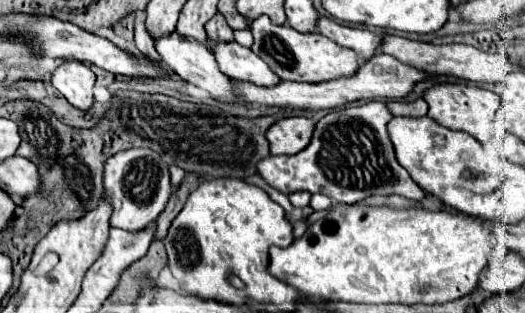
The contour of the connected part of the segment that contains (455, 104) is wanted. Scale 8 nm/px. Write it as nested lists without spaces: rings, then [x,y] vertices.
[[[444,83],[444,85],[434,85],[424,93],[424,99],[428,103],[428,117],[438,121],[440,125],[454,129],[454,131],[464,131],[476,137],[480,143],[488,141],[494,133],[494,123],[496,123],[496,113],[500,109],[500,97],[488,89],[480,89],[476,85],[464,85],[464,83]]]

